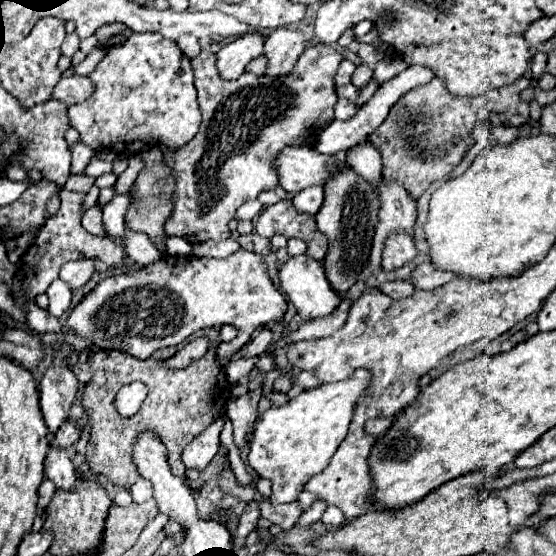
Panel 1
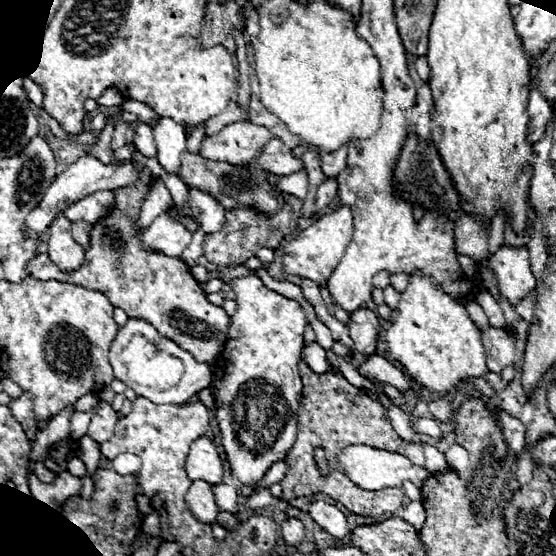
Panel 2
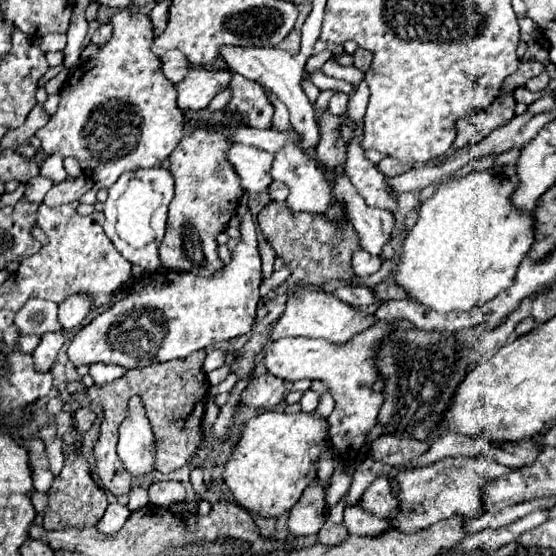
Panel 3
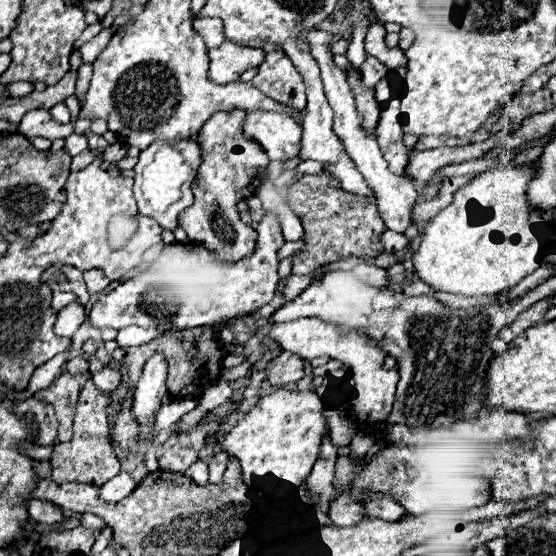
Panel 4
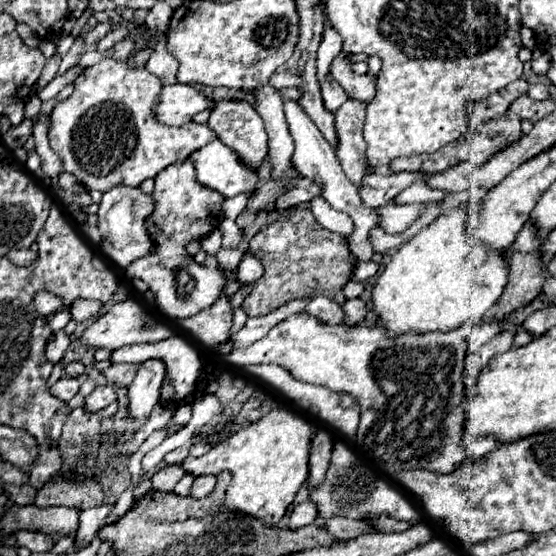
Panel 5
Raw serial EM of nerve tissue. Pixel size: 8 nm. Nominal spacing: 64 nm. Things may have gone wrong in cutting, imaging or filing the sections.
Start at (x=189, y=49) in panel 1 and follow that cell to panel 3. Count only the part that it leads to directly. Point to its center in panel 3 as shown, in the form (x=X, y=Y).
(x=201, y=20)

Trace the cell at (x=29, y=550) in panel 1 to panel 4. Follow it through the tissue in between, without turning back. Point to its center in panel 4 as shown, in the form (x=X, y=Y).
(x=44, y=513)

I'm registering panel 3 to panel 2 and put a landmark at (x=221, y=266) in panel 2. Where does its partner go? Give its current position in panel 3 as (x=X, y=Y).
(x=258, y=232)

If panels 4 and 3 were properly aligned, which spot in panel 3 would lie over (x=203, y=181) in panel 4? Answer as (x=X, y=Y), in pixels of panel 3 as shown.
(x=173, y=213)

